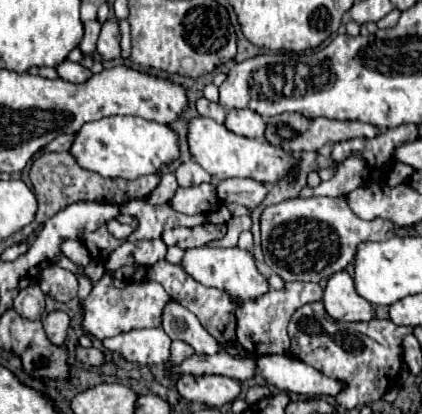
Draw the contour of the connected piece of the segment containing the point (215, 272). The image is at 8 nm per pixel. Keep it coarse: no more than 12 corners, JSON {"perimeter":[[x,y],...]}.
{"perimeter":[[186,249],[180,265],[238,303],[268,291],[248,251]]}

